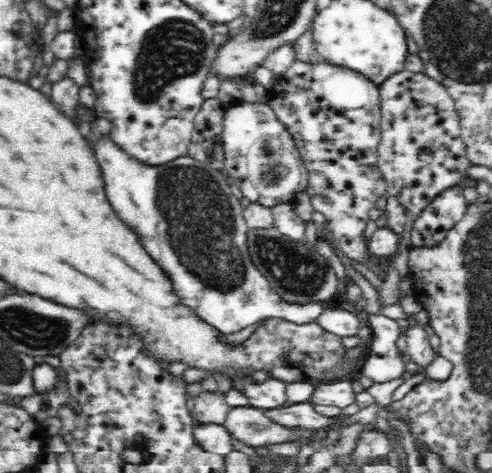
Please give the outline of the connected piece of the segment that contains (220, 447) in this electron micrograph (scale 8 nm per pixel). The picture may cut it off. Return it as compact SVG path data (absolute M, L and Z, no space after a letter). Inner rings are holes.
M196 423L192 428L192 435L200 448L214 456L222 455L224 457L233 450L233 437L223 424Z

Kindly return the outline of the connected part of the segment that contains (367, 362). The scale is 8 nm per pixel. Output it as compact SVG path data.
M368 315L371 329L370 346L361 359L361 372L373 382L386 382L402 377L405 362L401 360L396 342L401 328L386 315Z

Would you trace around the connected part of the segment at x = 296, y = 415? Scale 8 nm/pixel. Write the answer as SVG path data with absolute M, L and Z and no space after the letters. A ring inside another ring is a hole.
M300 401L298 403L290 403L279 406L278 408L262 409L262 412L278 424L284 426L301 426L308 430L317 430L324 426L332 426L334 422L342 420L346 417L341 414L336 416L326 416L320 414L314 405L308 401Z

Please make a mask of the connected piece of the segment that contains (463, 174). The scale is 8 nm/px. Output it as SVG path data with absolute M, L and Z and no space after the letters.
M402 68L386 76L386 80L377 86L381 112L381 143L377 150L377 165L387 182L386 194L396 197L406 211L417 216L438 193L468 181L467 169L472 164L466 156L466 145L461 137L459 114L448 89L426 73L416 74Z

